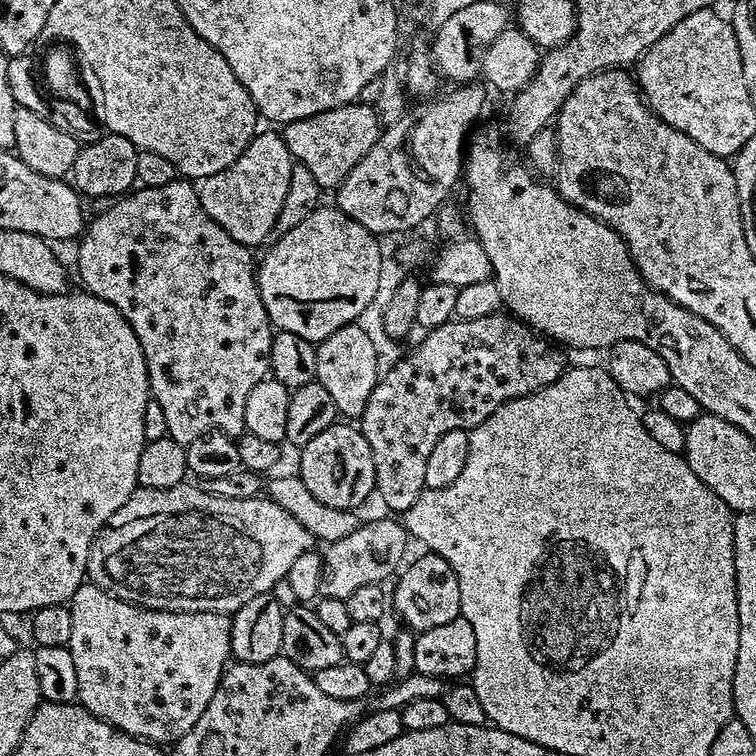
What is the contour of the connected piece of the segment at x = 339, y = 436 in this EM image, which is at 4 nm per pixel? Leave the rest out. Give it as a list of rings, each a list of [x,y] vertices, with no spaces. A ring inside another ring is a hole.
[[[337,422],[330,425],[322,434],[310,438],[300,449],[300,469],[298,475],[302,482],[306,482],[306,490],[318,498],[326,506],[335,508],[346,508],[349,510],[359,509],[359,504],[364,504],[376,491],[376,475],[374,474],[374,454],[370,454],[370,442],[366,442],[364,433],[359,427],[352,428],[348,422]]]

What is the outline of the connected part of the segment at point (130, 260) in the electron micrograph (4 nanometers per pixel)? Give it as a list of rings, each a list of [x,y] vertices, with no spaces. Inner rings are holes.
[[[177,178],[174,182],[170,182],[166,186],[154,186],[153,188],[145,188],[143,186],[137,187],[135,190],[119,197],[96,221],[89,223],[85,227],[82,235],[79,237],[78,245],[80,244],[80,253],[76,256],[76,268],[80,271],[80,280],[85,289],[91,292],[93,296],[102,298],[106,302],[110,302],[123,314],[126,318],[126,322],[130,322],[130,326],[134,330],[134,334],[138,338],[138,342],[142,346],[142,354],[146,358],[146,370],[148,371],[148,386],[150,389],[151,399],[158,402],[158,406],[162,406],[163,412],[166,413],[166,426],[168,427],[168,435],[174,438],[174,442],[187,446],[190,442],[194,442],[194,438],[198,438],[202,434],[211,432],[213,430],[217,432],[224,432],[228,436],[233,438],[239,438],[244,435],[244,415],[246,414],[246,397],[249,396],[250,390],[254,390],[254,386],[258,386],[258,382],[262,382],[266,379],[270,372],[270,346],[272,345],[272,337],[274,335],[274,325],[271,320],[268,319],[266,314],[266,306],[262,302],[260,297],[260,288],[256,284],[257,269],[254,267],[254,260],[252,264],[252,256],[245,245],[239,244],[234,238],[230,238],[230,234],[226,234],[226,230],[222,230],[222,226],[218,226],[218,222],[214,222],[214,218],[210,218],[210,214],[206,214],[206,210],[202,206],[200,201],[200,193],[187,179]]]

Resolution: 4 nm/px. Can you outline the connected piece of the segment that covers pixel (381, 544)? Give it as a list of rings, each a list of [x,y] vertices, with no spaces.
[[[388,519],[392,520],[361,523],[354,534],[346,534],[346,538],[338,538],[338,542],[323,549],[322,582],[318,582],[320,596],[345,600],[362,586],[384,584],[387,576],[392,578],[397,575],[398,569],[405,563],[404,551],[408,548],[410,533],[399,519]]]

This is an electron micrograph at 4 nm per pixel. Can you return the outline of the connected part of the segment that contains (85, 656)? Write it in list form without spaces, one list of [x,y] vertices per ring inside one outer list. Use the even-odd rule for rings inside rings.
[[[85,582],[79,590],[72,595],[70,601],[72,613],[70,618],[74,621],[74,631],[70,633],[68,649],[74,658],[74,671],[78,673],[78,694],[76,700],[81,708],[98,719],[105,720],[112,728],[136,736],[140,740],[147,740],[157,746],[171,746],[202,718],[202,710],[210,706],[210,698],[214,698],[214,690],[218,686],[221,676],[224,675],[226,665],[230,660],[232,651],[232,622],[225,615],[217,612],[158,612],[155,608],[142,608],[139,604],[130,604],[127,600],[119,600],[117,596],[109,596],[97,584]]]

